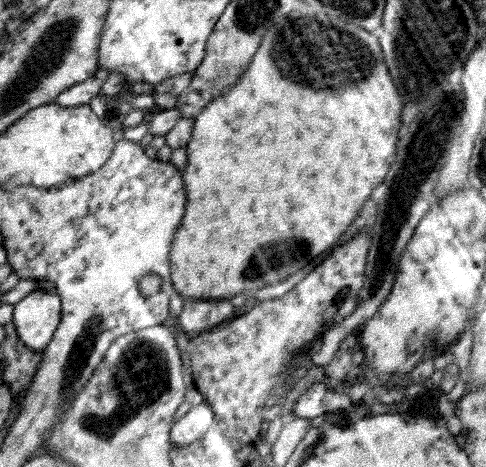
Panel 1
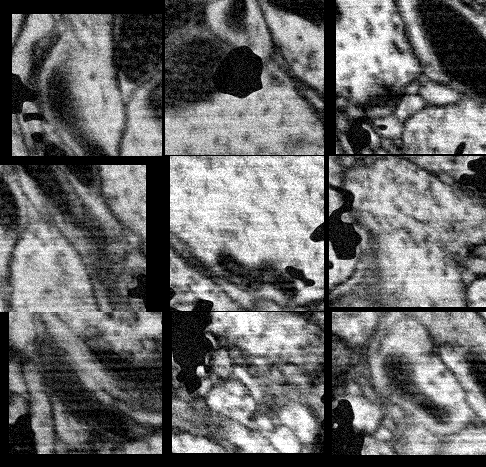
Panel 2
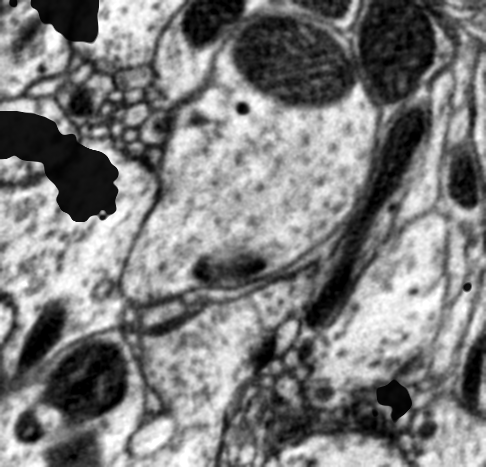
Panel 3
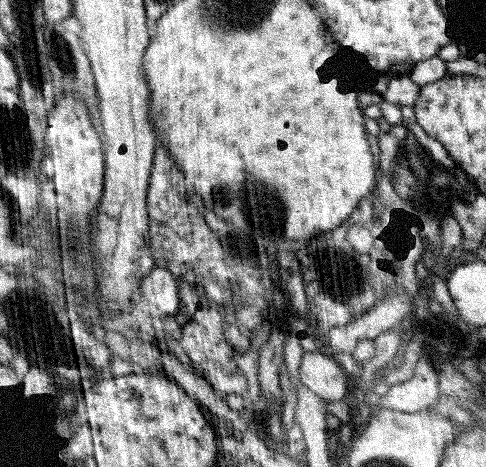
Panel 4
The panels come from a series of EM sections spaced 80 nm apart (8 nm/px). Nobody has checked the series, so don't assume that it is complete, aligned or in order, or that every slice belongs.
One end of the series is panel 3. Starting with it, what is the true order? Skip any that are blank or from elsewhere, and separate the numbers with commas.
3, 1, 2, 4

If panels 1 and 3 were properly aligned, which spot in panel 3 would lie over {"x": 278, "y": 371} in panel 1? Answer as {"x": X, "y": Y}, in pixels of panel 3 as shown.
{"x": 233, "y": 376}

